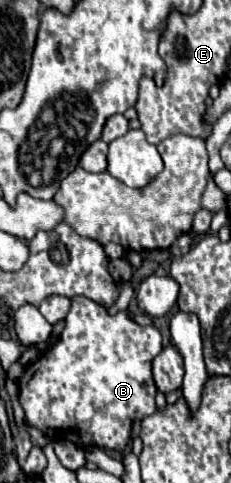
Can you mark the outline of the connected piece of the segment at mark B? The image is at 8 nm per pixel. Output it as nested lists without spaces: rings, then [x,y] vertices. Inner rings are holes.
[[[84,296],[70,300],[66,328],[50,350],[42,352],[30,370],[18,380],[18,402],[24,408],[26,422],[42,430],[48,438],[60,442],[74,442],[78,446],[100,446],[110,450],[124,450],[130,440],[132,422],[154,414],[156,386],[152,378],[152,358],[162,350],[162,336],[154,326],[138,326],[128,312],[110,316],[108,310]]]

